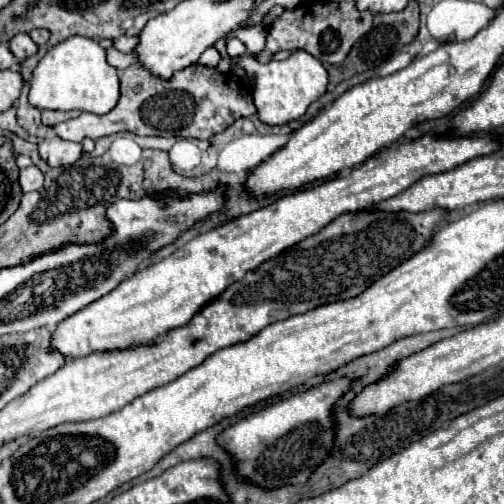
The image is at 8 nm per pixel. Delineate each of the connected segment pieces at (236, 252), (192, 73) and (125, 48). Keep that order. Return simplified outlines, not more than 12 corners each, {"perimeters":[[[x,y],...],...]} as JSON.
{"perimeters":[[[424,135],[196,235],[54,327],[80,359],[156,341],[332,219],[496,149]],[[190,65],[120,75],[104,115],[52,131],[66,141],[118,131],[210,139],[256,107],[232,73]],[[120,35],[112,39],[114,49],[128,53],[138,37]]]}

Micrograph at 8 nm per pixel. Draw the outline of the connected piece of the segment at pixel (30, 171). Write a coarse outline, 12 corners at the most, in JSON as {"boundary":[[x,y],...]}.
{"boundary":[[30,165],[20,171],[22,193],[38,191],[44,175],[38,167]]}

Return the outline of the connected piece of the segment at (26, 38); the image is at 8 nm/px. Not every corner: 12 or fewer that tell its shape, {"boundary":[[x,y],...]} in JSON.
{"boundary":[[26,33],[8,41],[8,49],[18,61],[34,55],[38,45]]}

